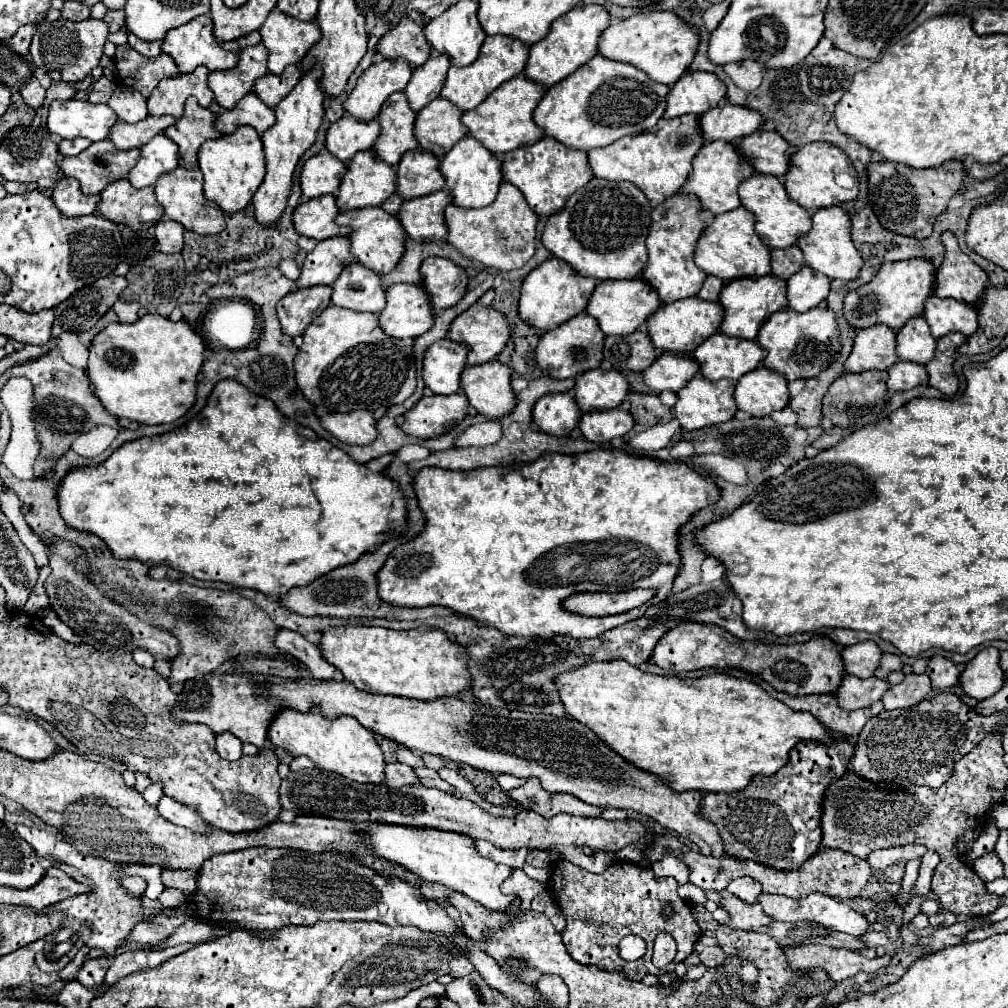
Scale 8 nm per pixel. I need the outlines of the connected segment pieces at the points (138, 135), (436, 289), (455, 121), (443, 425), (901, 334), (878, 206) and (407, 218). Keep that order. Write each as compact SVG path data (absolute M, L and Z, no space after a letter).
M147 116L141 122L127 124L123 120L113 124L113 130L109 134L109 140L117 146L117 150L129 150L129 148L141 148L147 144L153 136L163 134L167 126L175 122L173 116Z
M427 258L421 264L421 278L435 312L455 306L467 290L467 274L447 258Z
M445 98L431 100L415 118L415 138L419 146L443 158L455 142L467 136L467 128L459 120L461 114L463 112Z
M463 394L423 396L409 412L405 412L401 430L405 430L409 436L429 440L461 422L467 414L467 408L469 402Z
M923 316L911 318L901 330L897 330L897 356L917 364L927 364L935 352L935 338Z
M949 160L939 168L925 170L917 170L895 162L877 162L867 166L867 176L869 176L869 204L875 216L879 218L881 226L891 232L923 240L931 236L935 218L943 210L947 210L949 198L957 194L959 188L963 186L965 168L961 160Z
M445 190L433 192L421 198L405 200L397 214L405 234L419 242L429 240L443 240L447 234L443 222L443 210L449 204L449 194Z

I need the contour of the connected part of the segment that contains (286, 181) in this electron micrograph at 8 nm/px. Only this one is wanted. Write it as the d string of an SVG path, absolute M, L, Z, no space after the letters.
M313 70L313 74L303 74L301 80L297 82L297 86L275 106L277 122L261 134L267 174L265 174L263 184L259 186L259 190L253 196L255 218L259 224L273 226L279 220L281 212L285 210L287 196L291 192L293 170L295 170L301 154L305 150L309 150L309 146L313 146L315 134L321 126L323 112L325 112L323 102L325 102L325 98L321 98L321 90L317 90L317 70Z

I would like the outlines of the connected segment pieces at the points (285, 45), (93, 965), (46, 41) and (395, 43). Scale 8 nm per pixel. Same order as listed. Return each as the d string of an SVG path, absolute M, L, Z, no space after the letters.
M271 10L259 32L269 50L267 68L273 74L281 74L285 66L301 62L307 50L321 38L321 30L315 20L301 22L279 10Z
M107 958L88 959L79 970L77 980L95 992L104 991L103 980L109 966L110 962Z
M55 20L55 22L41 22L31 44L31 60L33 66L45 68L47 74L53 80L67 80L67 82L79 82L83 80L101 60L103 46L107 42L109 28L103 20L83 20L83 22L71 22L71 20Z
M419 12L405 14L395 28L381 36L377 52L385 58L403 58L411 68L421 66L429 54L431 46L423 36L423 18Z

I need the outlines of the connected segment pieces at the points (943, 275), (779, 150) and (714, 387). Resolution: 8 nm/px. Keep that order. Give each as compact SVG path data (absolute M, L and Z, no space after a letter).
M943 232L941 240L945 246L945 258L937 268L935 296L975 304L987 286L985 270L959 248L953 232Z
M757 130L743 136L737 140L737 148L759 174L781 178L789 170L789 144L775 130Z
M691 378L679 392L673 416L683 430L699 430L733 418L737 406L733 400L733 382Z

